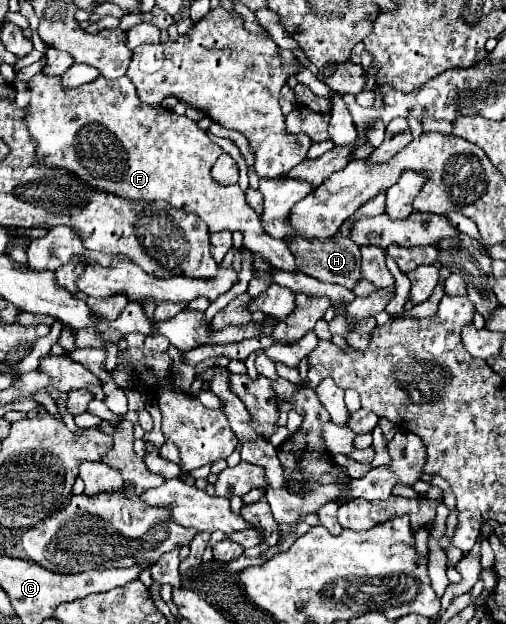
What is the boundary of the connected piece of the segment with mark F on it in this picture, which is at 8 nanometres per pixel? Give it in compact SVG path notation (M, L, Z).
M36 74L30 80L30 104L28 114L24 118L30 138L36 142L36 158L38 162L50 166L50 168L62 168L72 172L82 184L114 194L126 200L136 202L156 202L164 200L170 206L176 206L178 210L186 210L192 214L198 214L212 232L234 232L240 230L244 234L244 248L250 252L262 254L272 266L280 270L294 272L298 270L294 262L294 254L286 250L286 244L282 240L270 238L260 224L258 214L248 206L246 196L238 184L234 186L218 186L214 184L210 176L210 168L216 162L216 158L222 154L222 148L214 144L204 130L198 128L194 120L188 116L178 116L174 110L168 110L164 106L148 106L136 96L136 88L130 82L128 76L122 76L118 80L108 80L98 76L94 82L88 82L86 86L78 88L64 88L60 84L58 76L44 76Z

